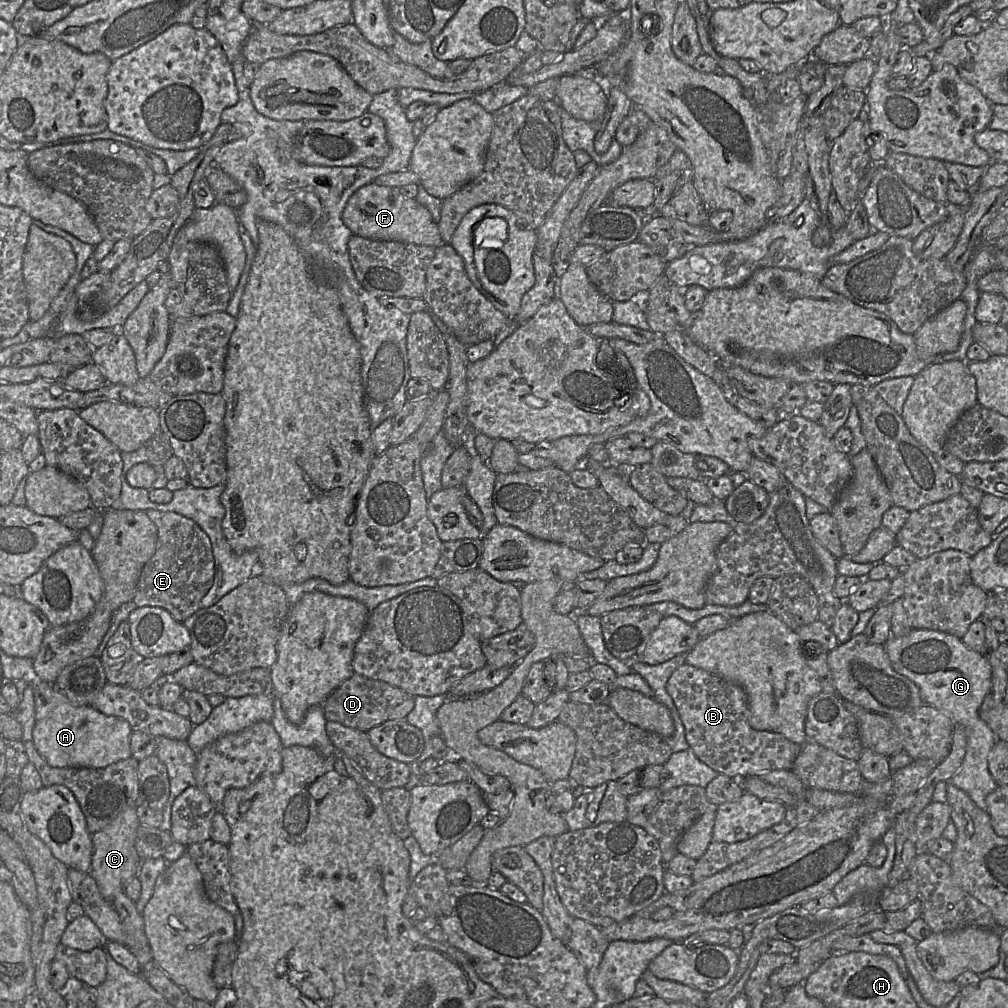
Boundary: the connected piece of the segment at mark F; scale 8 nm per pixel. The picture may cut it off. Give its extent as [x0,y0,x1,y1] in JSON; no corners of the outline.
[342,182,444,248]

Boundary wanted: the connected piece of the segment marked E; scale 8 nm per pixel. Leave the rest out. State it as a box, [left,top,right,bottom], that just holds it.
[133,511,215,622]

